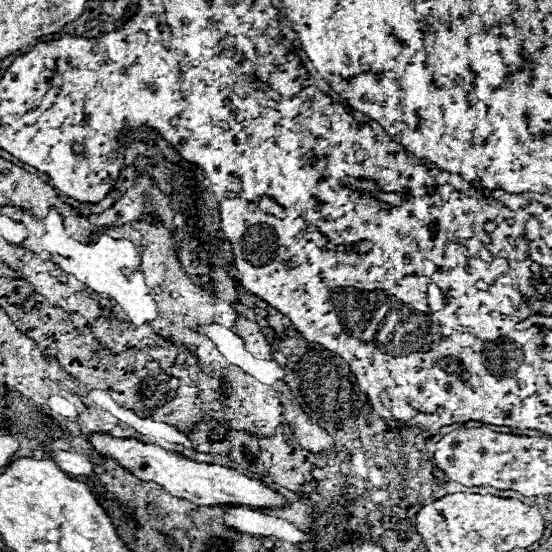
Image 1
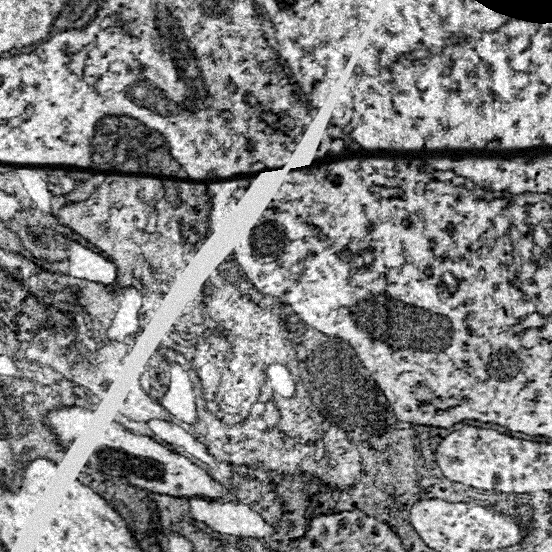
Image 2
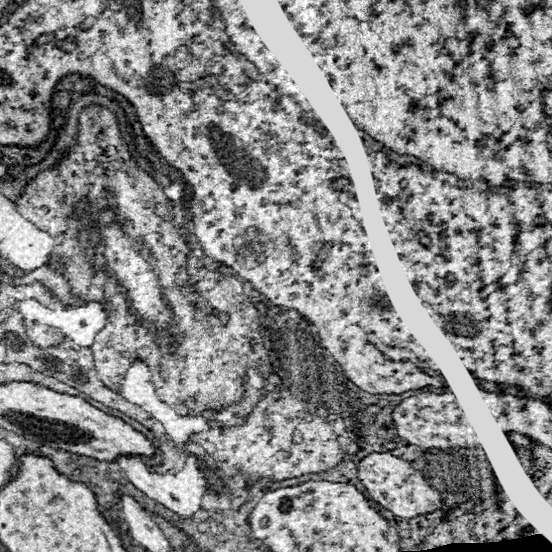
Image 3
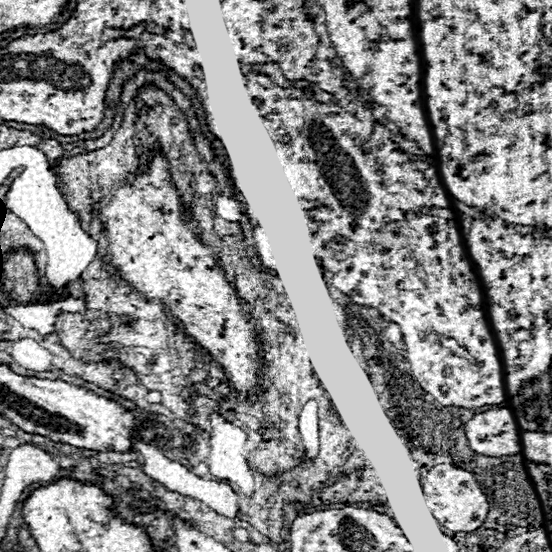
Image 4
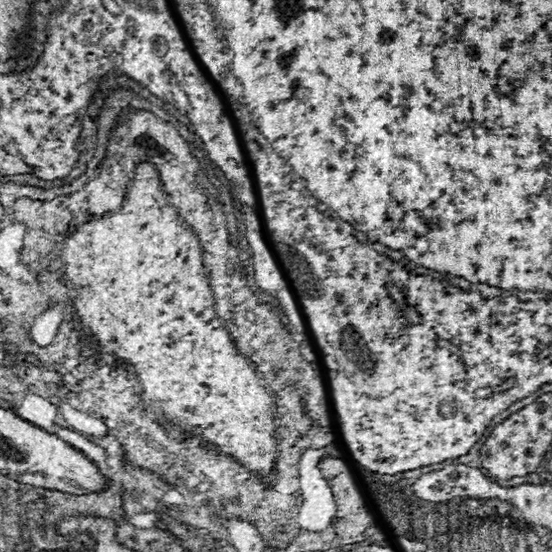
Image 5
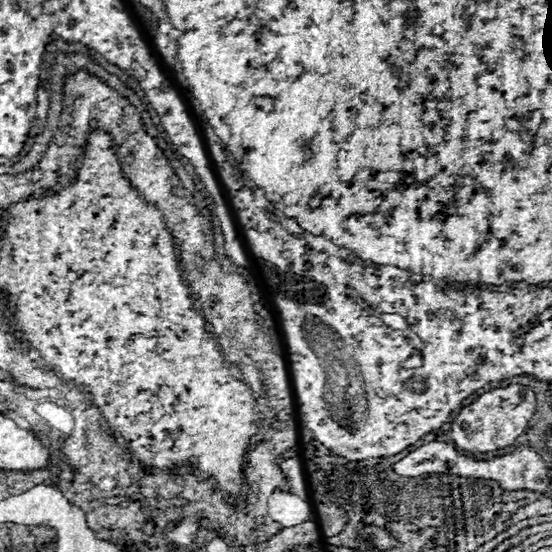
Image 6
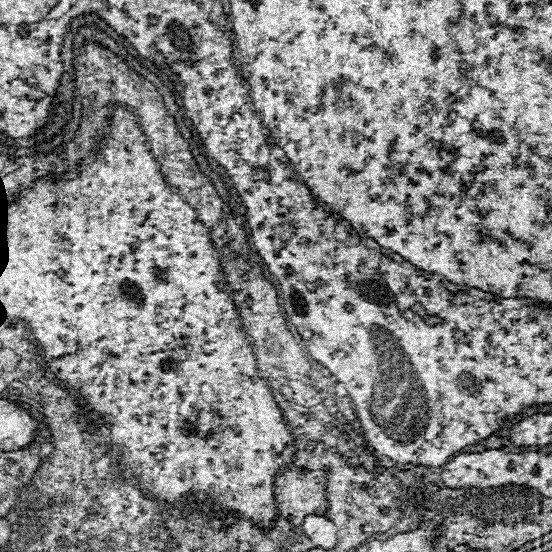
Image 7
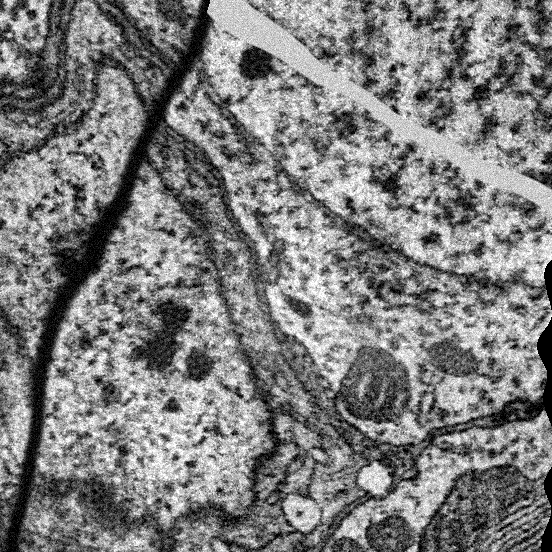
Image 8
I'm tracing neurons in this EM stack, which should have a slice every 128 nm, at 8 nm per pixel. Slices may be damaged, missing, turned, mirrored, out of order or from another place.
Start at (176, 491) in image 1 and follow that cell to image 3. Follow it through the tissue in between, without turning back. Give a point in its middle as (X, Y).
(65, 423)

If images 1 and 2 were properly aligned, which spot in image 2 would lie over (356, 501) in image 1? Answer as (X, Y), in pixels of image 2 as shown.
(365, 501)

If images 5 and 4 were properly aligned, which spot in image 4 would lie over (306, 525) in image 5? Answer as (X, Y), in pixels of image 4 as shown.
(298, 487)

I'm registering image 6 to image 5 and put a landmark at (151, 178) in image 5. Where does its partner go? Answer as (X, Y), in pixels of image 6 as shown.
(113, 166)

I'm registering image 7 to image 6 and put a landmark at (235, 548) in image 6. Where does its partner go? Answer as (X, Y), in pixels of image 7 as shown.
(259, 551)

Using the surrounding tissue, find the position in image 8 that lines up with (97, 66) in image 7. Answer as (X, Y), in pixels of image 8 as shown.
(99, 41)

